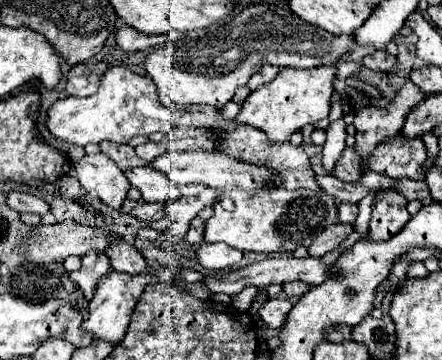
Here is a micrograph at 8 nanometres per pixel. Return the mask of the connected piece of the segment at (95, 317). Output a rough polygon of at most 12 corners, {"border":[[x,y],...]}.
{"border":[[199,271],[129,275],[97,283],[83,329],[121,343],[137,299],[157,281],[201,281]]}

